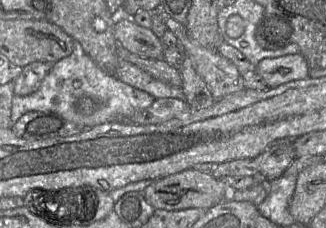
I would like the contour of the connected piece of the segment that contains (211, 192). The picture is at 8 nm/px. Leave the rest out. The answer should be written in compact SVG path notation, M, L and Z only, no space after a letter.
M187 169L157 180L143 191L143 195L154 209L208 210L224 200L226 191L226 184L213 178L209 172Z

